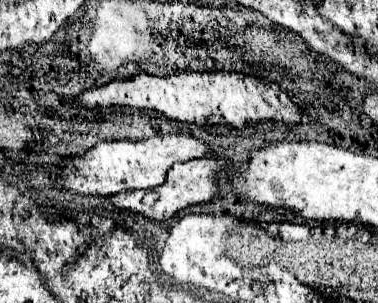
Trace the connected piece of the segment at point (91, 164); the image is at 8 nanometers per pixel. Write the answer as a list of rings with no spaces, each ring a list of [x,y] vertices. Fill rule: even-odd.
[[[167,134],[157,138],[145,138],[137,142],[129,140],[111,140],[97,142],[87,154],[73,160],[65,160],[65,168],[59,180],[59,186],[73,190],[77,194],[119,194],[137,188],[153,188],[165,182],[165,174],[175,162],[187,162],[193,158],[203,158],[209,154],[209,146],[199,138],[187,134]]]

